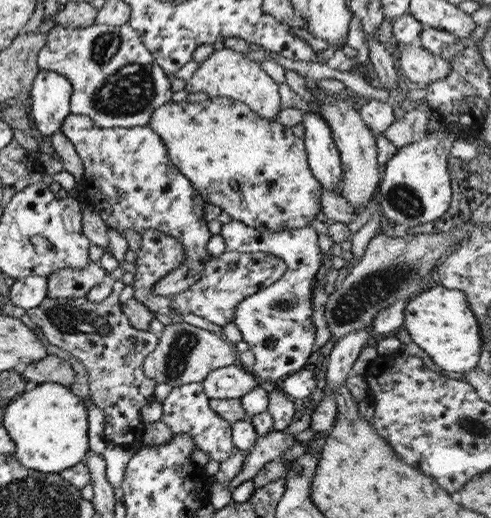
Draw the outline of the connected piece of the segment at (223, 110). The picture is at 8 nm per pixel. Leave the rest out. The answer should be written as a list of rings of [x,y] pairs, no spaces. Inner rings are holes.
[[[208,97],[199,102],[174,102],[166,101],[163,105],[157,106],[151,112],[149,123],[147,124],[161,139],[167,150],[170,162],[176,166],[180,174],[184,175],[202,197],[203,202],[209,202],[214,206],[219,206],[221,212],[228,214],[232,221],[238,221],[250,228],[262,231],[263,233],[275,233],[284,229],[297,229],[306,226],[314,218],[314,213],[318,212],[318,202],[321,198],[321,188],[319,182],[312,176],[309,169],[306,153],[303,145],[303,138],[296,137],[289,126],[280,124],[276,119],[262,118],[248,105],[240,101],[232,101],[224,97]]]

